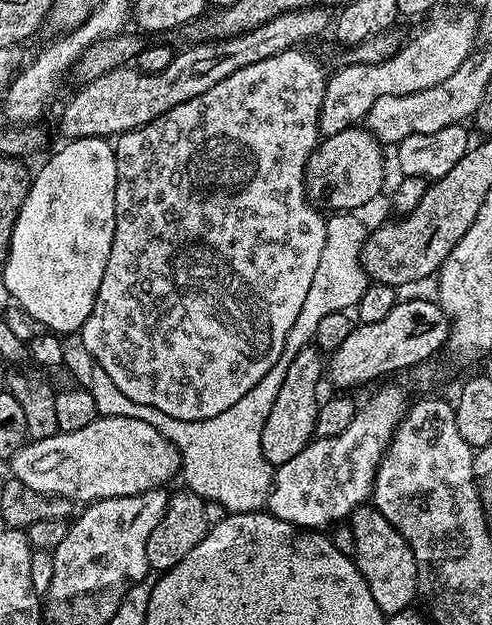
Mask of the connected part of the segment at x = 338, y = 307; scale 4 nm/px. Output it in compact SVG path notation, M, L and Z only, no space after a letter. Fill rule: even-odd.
M334 212L326 218L324 252L320 252L316 276L312 276L308 297L305 298L300 313L288 332L284 351L260 383L219 415L200 421L177 420L176 417L165 415L152 405L136 404L134 400L129 400L128 396L124 396L124 392L109 379L108 372L104 371L100 362L84 348L81 333L61 337L63 367L74 378L73 383L92 396L101 417L144 420L174 445L180 454L180 474L186 480L187 489L209 503L220 504L229 513L247 514L250 511L262 510L269 503L275 472L273 463L266 460L262 448L264 424L274 407L288 367L298 356L298 352L313 343L320 320L324 320L324 316L332 312L353 311L372 283L362 266L362 249L366 243L368 226L358 217L359 215L354 212Z

